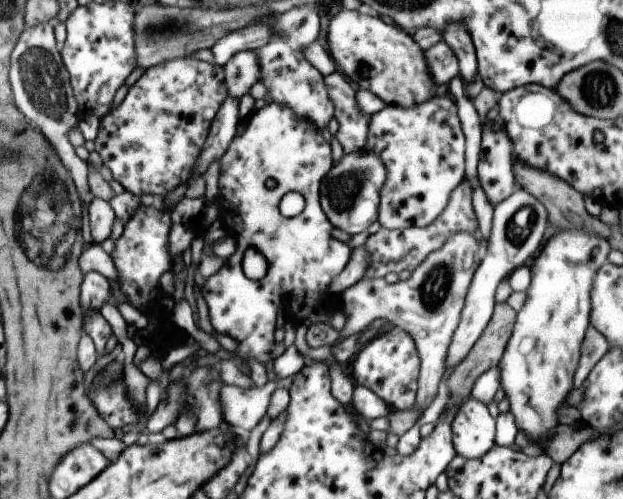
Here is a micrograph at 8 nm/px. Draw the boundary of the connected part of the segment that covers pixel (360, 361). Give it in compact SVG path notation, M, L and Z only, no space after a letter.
M390 326L373 340L369 340L350 359L353 378L358 385L378 396L389 410L409 410L414 404L420 360L411 337L397 326Z

